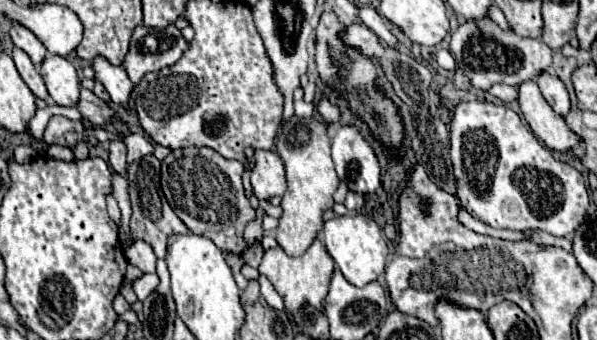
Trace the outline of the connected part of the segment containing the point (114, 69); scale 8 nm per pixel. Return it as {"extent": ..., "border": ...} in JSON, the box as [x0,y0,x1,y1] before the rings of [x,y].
{"extent":[93,56,133,104],"border":[[[97,56],[93,58],[93,70],[95,70],[95,80],[105,86],[111,100],[115,104],[127,104],[133,84],[127,78],[123,66],[113,66],[109,60]]]}

